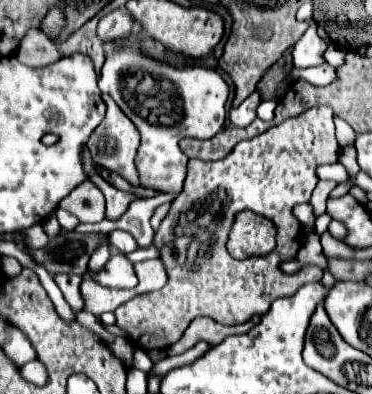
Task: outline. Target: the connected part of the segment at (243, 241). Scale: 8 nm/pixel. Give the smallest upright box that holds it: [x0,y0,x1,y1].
[116,106,340,350]

